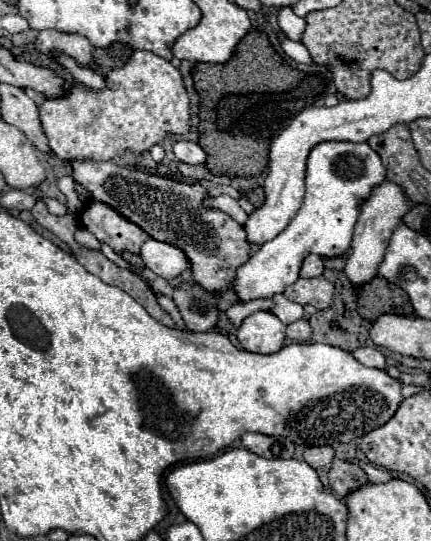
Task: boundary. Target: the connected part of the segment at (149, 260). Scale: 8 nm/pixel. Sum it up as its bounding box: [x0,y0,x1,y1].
[140,239,190,279]

